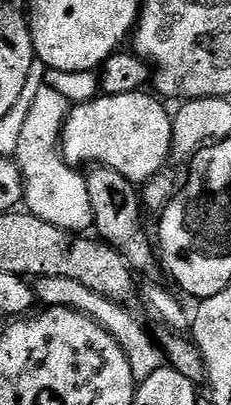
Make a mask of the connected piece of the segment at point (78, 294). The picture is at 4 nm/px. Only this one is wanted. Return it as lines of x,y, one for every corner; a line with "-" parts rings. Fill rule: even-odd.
36,277
33,282
34,297
44,307
69,308
85,313
99,322
104,329
120,342
120,348
127,354
132,374
140,382
161,368
165,362
164,351
153,340
140,320
127,309
126,305
111,300
89,288
80,281
67,277

